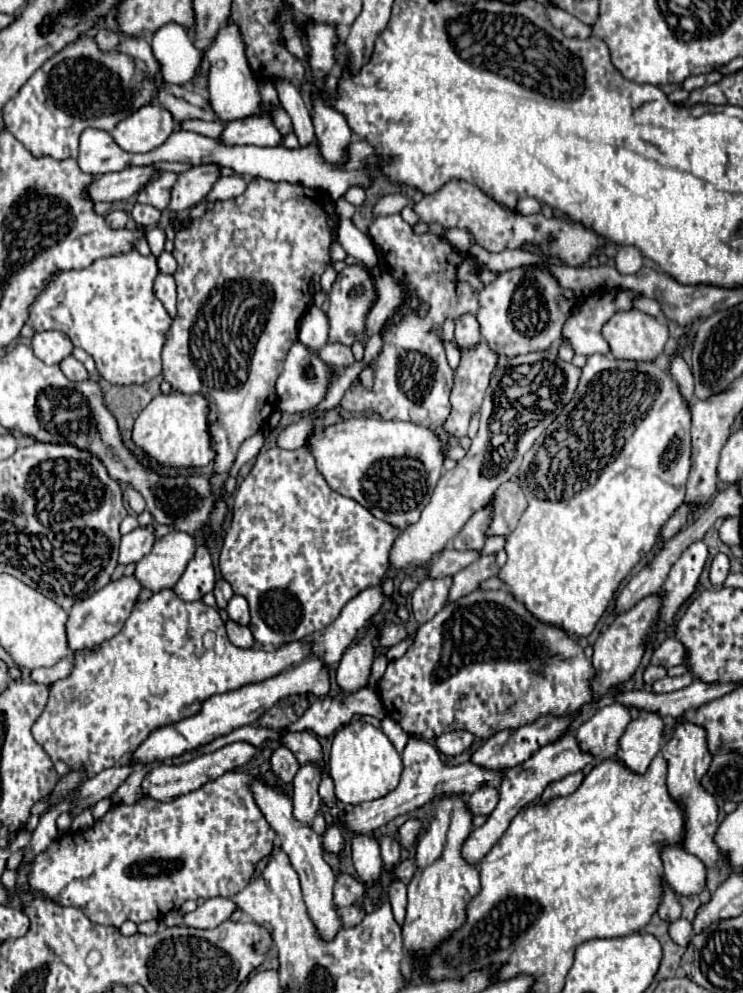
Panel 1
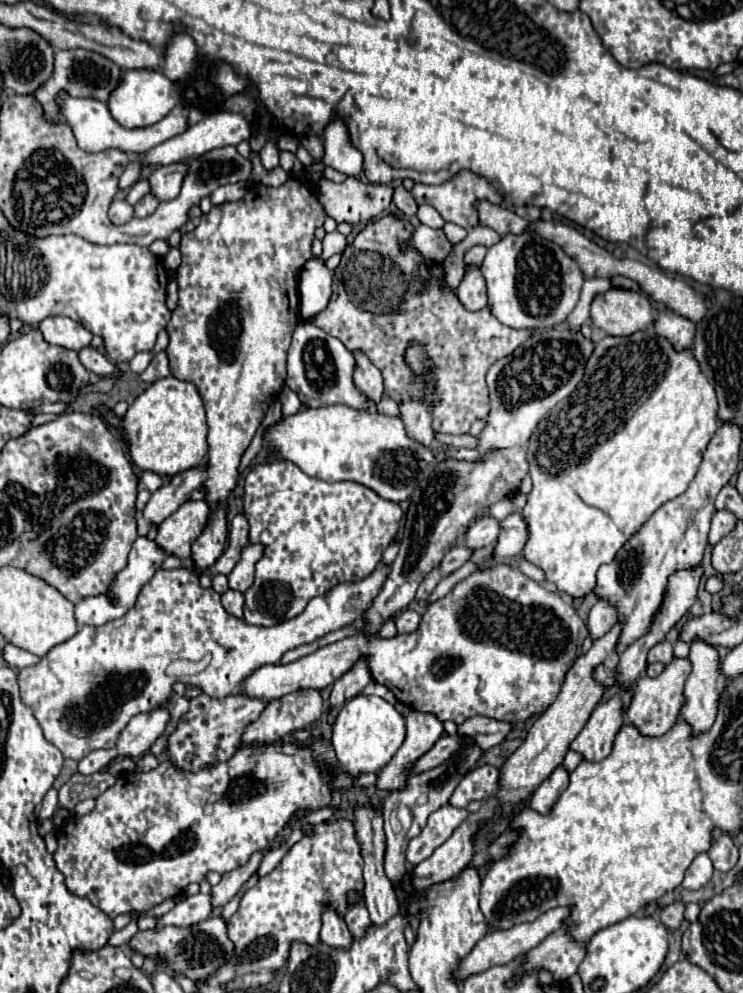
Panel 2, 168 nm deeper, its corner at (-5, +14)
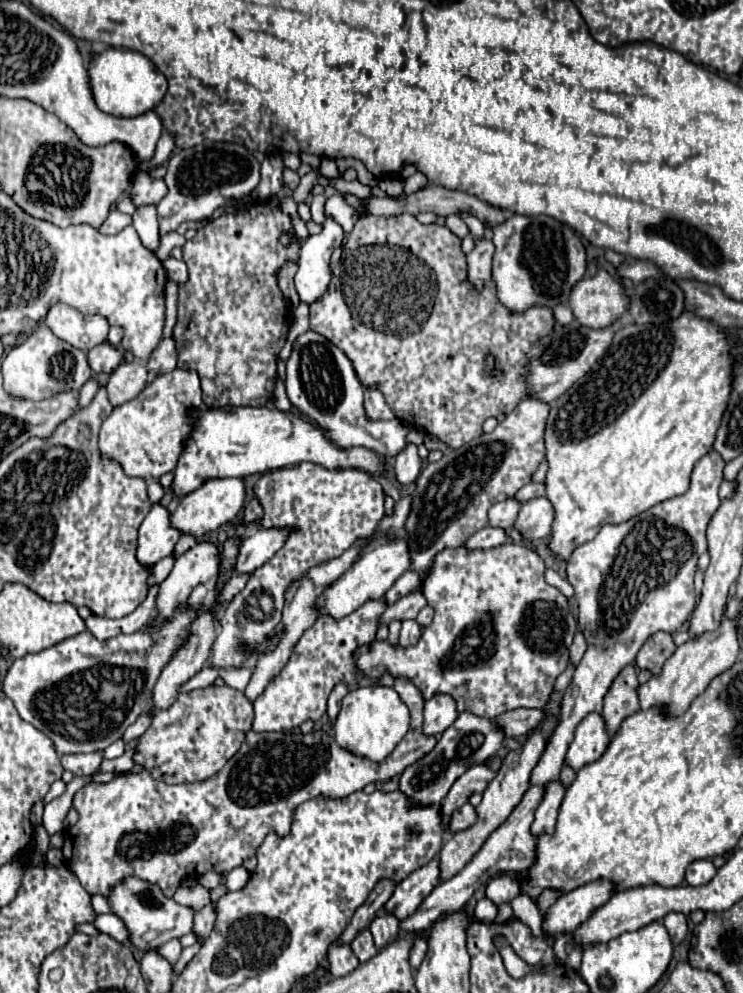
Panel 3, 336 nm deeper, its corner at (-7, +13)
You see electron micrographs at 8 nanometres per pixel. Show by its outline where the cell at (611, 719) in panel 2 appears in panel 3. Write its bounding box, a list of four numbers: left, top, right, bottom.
[566,714,610,772]

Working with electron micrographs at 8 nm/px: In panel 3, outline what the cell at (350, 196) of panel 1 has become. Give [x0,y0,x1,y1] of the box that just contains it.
[320,158,340,178]

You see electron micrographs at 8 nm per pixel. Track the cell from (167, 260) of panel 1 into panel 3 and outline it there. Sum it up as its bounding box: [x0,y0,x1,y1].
[164,258,188,284]

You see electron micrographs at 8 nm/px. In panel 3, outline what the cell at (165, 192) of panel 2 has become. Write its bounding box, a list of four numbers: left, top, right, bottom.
[132,172,166,206]

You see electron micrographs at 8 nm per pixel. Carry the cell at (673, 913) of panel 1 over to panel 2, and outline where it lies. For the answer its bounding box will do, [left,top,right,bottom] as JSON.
[660,901,684,929]

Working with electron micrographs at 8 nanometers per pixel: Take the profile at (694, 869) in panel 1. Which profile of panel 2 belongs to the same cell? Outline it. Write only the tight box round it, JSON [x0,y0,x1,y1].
[682,853,712,891]

